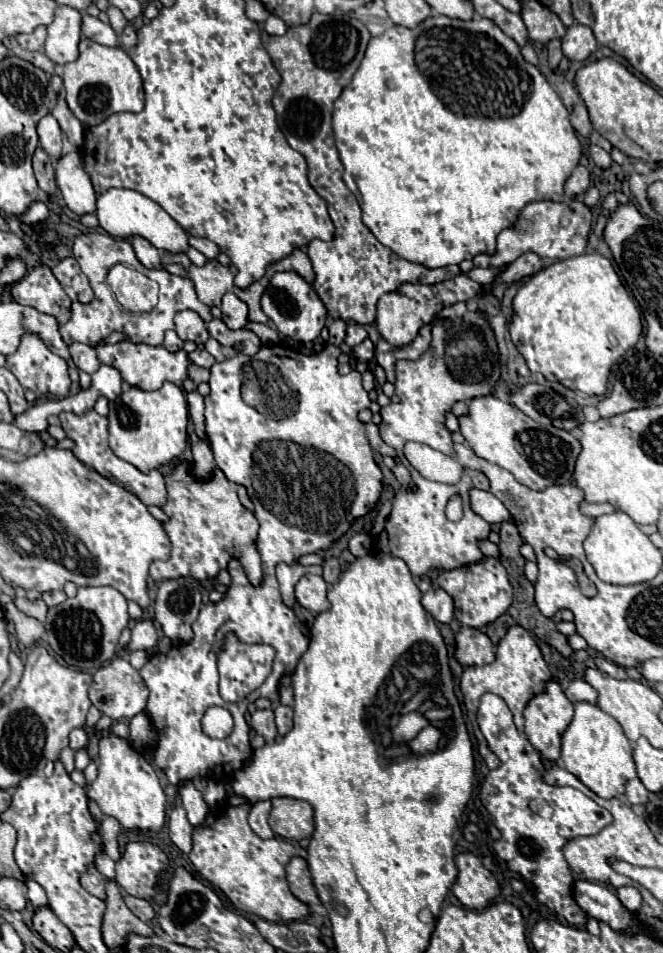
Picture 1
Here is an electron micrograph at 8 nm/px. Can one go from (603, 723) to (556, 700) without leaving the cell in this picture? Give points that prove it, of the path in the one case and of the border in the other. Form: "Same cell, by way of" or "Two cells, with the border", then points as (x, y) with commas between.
Two cells, with the border (559, 762), (560, 751), (562, 746), (562, 737), (565, 733), (565, 730), (569, 727), (571, 720), (573, 719), (574, 705)

